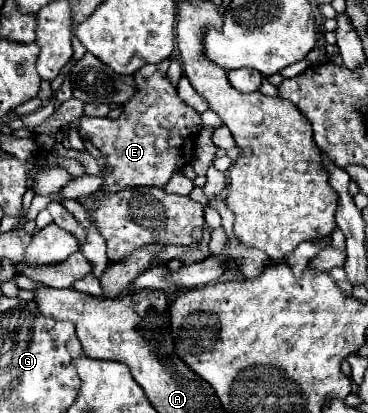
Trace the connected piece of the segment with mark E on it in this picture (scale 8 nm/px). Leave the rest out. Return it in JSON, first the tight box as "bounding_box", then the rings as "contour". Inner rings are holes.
{"bounding_box":[78,59,202,191],"contour":[[[170,59],[144,65],[134,73],[138,93],[130,103],[124,104],[120,119],[112,121],[108,117],[100,119],[88,115],[78,119],[80,137],[98,147],[108,157],[108,169],[112,169],[112,173],[102,175],[106,181],[102,191],[120,191],[130,185],[164,187],[176,169],[192,161],[194,139],[202,129],[202,121],[192,107],[180,103],[176,87],[166,79],[168,65]]]}

